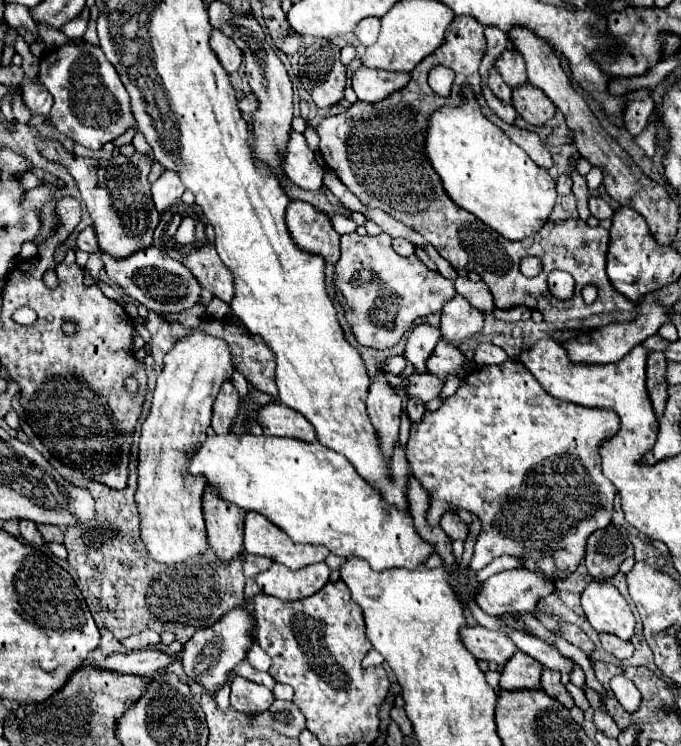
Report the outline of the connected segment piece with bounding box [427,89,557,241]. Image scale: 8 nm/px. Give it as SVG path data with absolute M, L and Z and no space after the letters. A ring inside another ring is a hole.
M465 89L465 101L469 103L463 107L443 107L431 115L427 155L449 197L459 207L471 211L509 241L525 239L549 223L549 215L557 201L555 181L497 125L481 115L469 89Z

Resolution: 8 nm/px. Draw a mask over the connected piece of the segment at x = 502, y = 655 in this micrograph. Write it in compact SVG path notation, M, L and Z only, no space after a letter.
M479 625L465 627L461 631L461 639L477 659L483 659L495 665L505 665L517 653L515 643L507 637L505 631L487 631Z

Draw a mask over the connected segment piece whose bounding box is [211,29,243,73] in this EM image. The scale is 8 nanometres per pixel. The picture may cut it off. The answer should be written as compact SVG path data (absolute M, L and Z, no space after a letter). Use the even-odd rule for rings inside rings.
M217 29L211 35L211 47L217 51L217 57L227 73L235 73L239 69L239 65L243 63L241 49L231 41L231 37L219 33Z

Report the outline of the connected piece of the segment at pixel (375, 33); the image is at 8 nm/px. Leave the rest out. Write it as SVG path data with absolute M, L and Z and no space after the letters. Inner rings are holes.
M367 17L363 21L359 21L355 35L359 39L359 43L363 45L373 45L379 37L379 29L381 29L381 21L377 17Z

